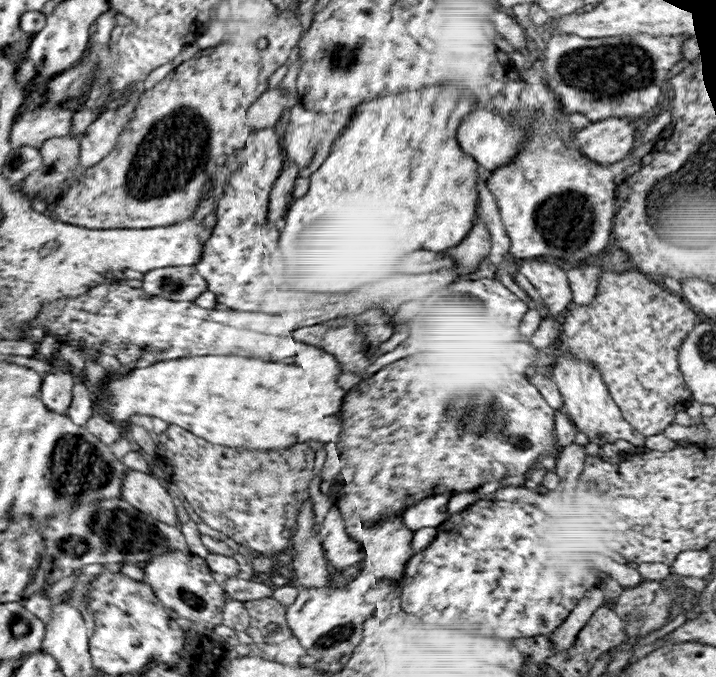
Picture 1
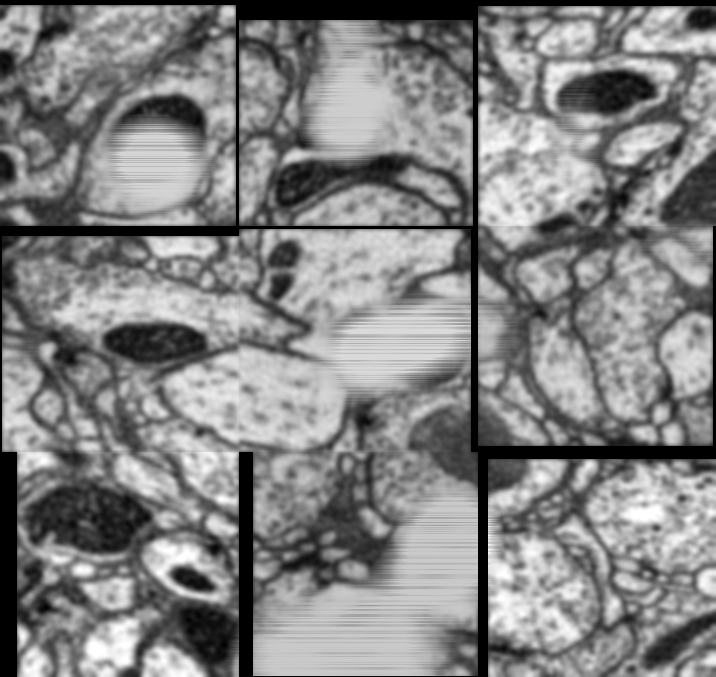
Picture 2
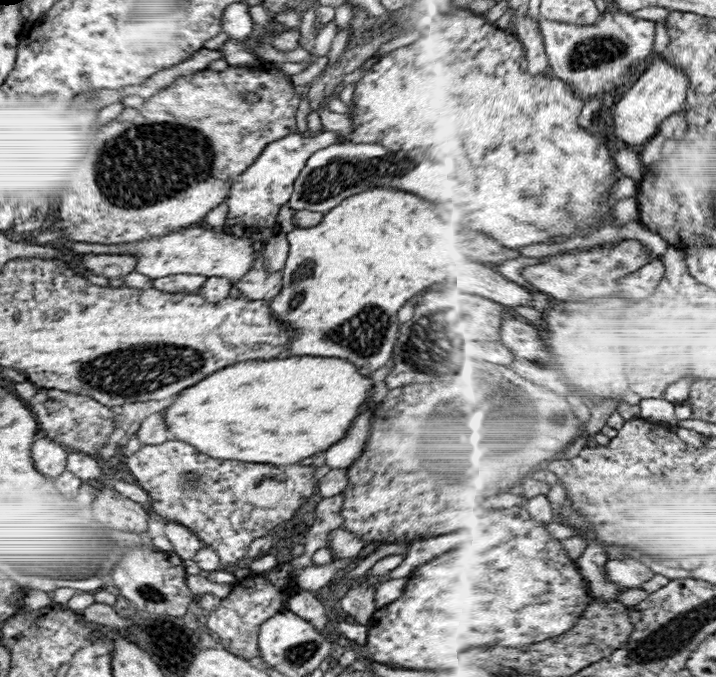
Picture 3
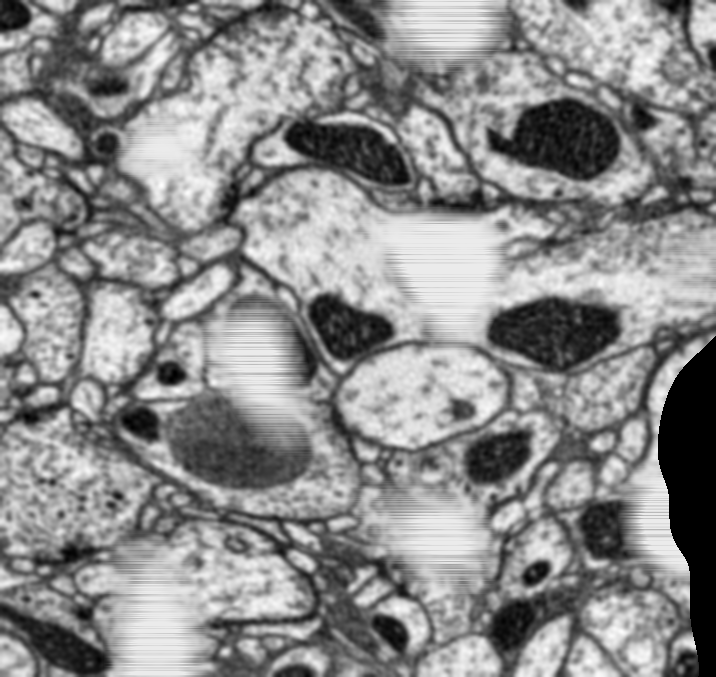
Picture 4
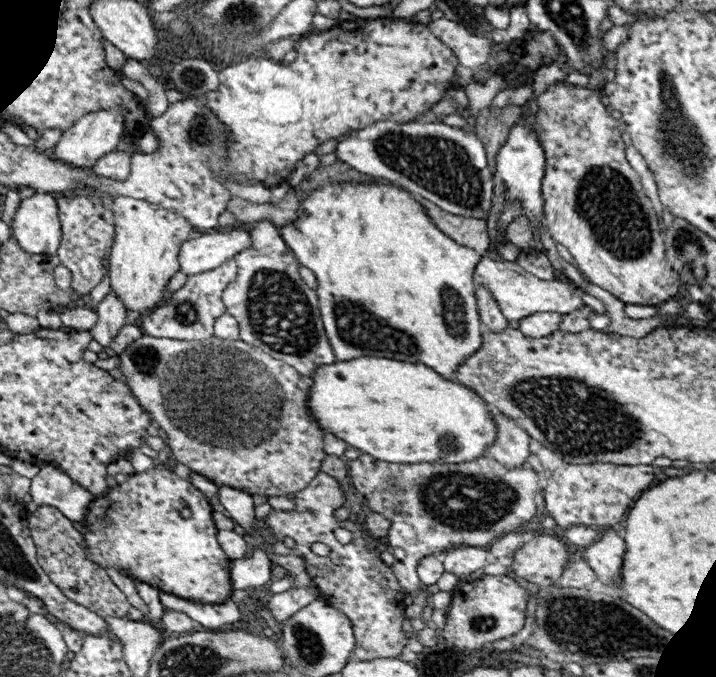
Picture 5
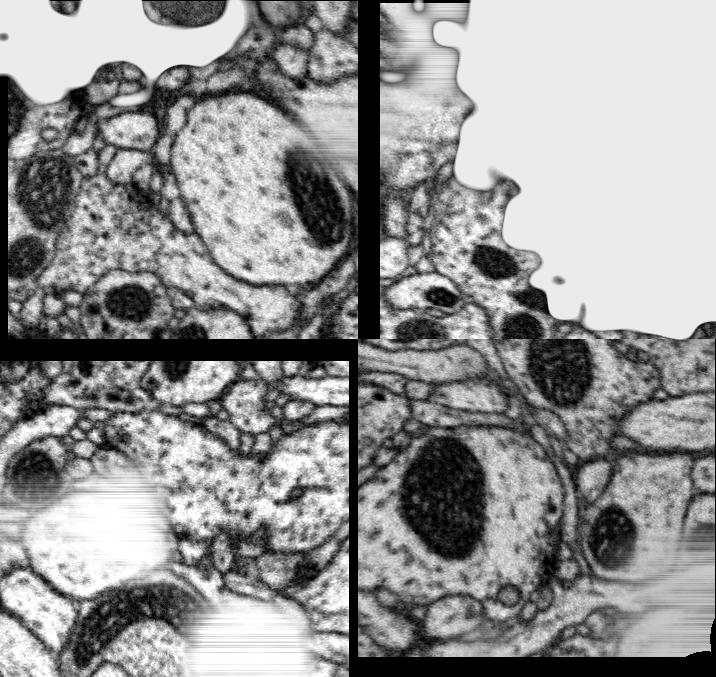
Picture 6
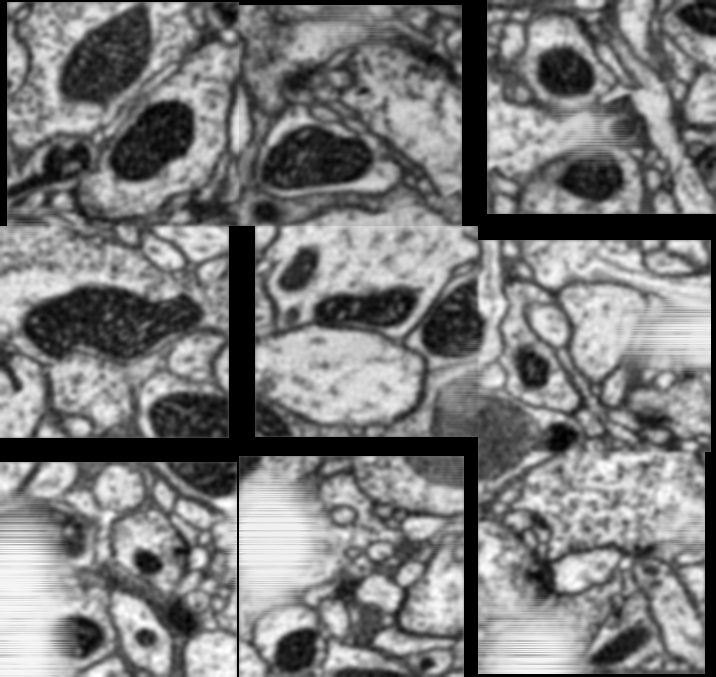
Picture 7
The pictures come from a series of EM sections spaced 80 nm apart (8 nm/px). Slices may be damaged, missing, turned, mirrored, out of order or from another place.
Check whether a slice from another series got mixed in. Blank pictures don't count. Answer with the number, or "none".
6

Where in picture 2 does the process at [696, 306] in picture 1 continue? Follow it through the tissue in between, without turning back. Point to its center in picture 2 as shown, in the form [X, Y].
[688, 269]

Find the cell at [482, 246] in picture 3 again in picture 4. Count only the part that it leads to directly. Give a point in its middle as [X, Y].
[209, 245]

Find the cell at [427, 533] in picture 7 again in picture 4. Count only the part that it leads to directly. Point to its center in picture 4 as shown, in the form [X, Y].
[296, 530]

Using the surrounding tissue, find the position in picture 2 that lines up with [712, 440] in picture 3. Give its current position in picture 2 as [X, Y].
[711, 474]

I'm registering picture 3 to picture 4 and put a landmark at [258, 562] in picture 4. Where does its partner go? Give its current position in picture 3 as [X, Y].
[432, 596]

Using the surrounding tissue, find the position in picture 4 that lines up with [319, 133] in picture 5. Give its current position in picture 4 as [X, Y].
[240, 146]

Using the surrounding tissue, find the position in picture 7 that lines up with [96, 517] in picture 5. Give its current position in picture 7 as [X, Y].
[547, 583]

